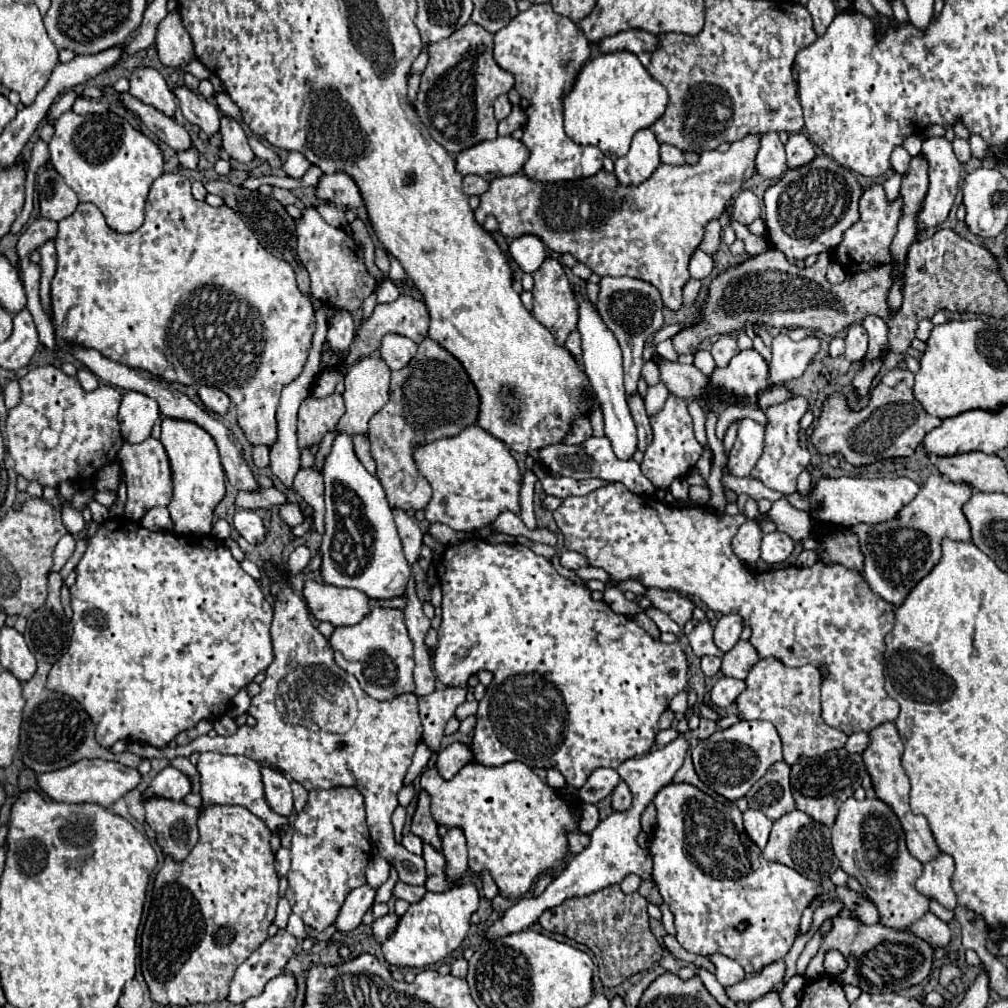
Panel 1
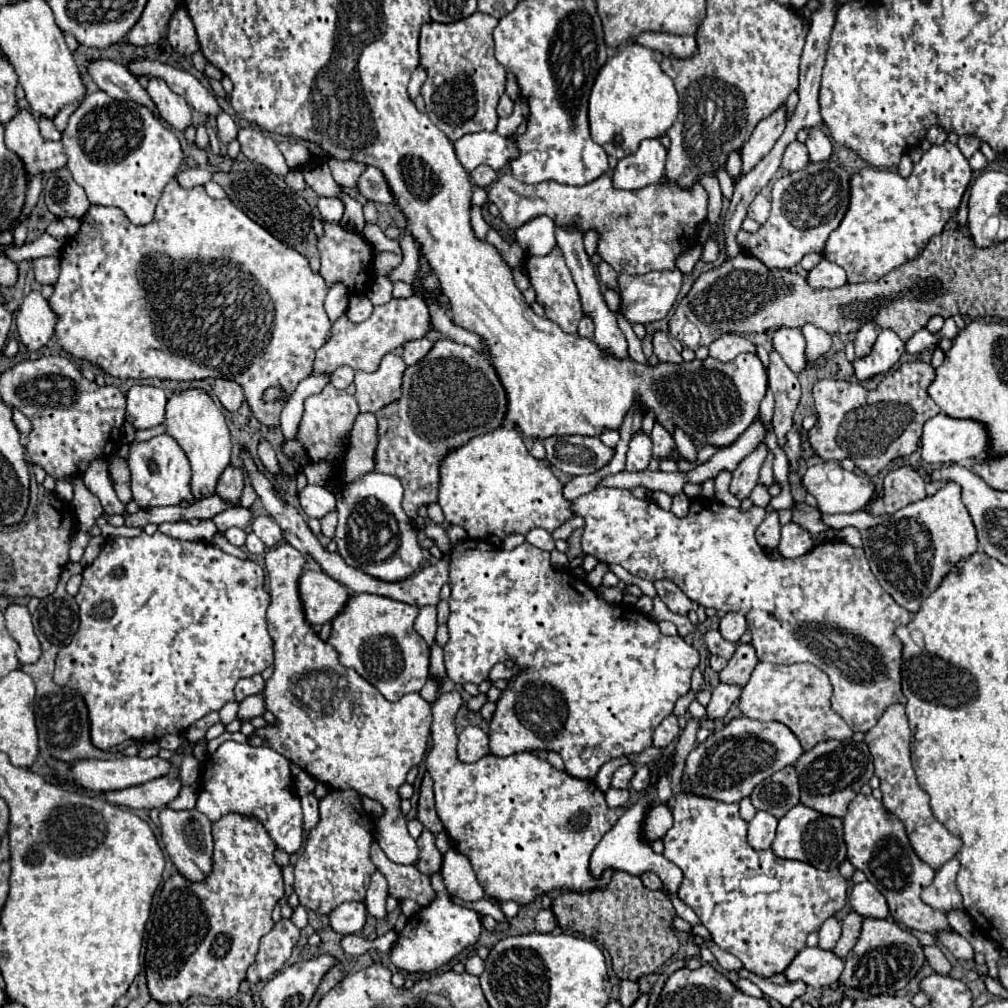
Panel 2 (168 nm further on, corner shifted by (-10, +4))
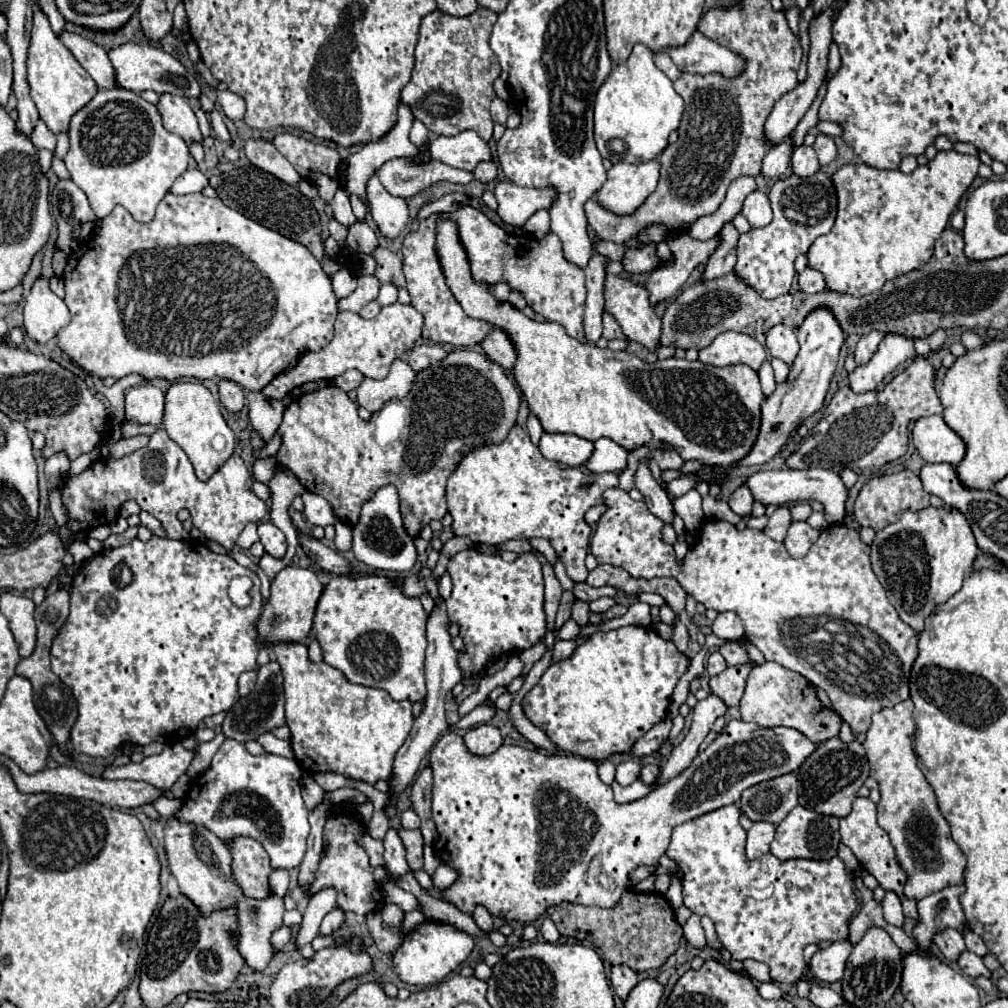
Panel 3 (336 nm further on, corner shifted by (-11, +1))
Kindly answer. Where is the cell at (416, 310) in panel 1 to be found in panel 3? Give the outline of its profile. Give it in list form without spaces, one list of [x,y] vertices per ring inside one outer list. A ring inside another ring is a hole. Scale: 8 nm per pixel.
[[[392,303],[388,307],[382,307],[380,313],[372,319],[364,319],[358,313],[342,311],[336,317],[332,341],[316,353],[314,351],[300,353],[296,365],[278,373],[262,391],[266,397],[282,399],[298,385],[310,381],[334,379],[348,369],[358,369],[360,373],[372,379],[384,379],[390,371],[392,361],[414,347],[414,343],[420,339],[420,331],[422,331],[422,315],[412,305]]]

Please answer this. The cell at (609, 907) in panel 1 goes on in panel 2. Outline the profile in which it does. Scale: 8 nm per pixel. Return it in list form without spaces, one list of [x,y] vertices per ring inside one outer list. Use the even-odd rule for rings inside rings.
[[[615,872],[605,888],[591,892],[561,892],[551,906],[559,926],[567,932],[581,932],[609,952],[613,972],[621,980],[637,980],[655,972],[679,948],[671,920],[675,910],[663,890],[647,890],[639,876]]]

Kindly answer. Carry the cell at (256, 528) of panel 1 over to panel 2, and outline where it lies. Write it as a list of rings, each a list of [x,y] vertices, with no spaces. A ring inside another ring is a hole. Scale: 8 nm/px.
[[[255,516],[251,522],[253,532],[265,542],[267,548],[273,548],[279,544],[279,540],[283,538],[281,528],[275,524],[275,520],[271,516]]]

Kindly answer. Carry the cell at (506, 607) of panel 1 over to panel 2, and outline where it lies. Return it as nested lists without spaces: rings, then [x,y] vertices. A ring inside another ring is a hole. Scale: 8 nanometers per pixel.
[[[465,538],[463,542],[459,542],[459,546],[453,548],[451,552],[451,574],[449,574],[449,586],[451,586],[451,598],[449,598],[449,608],[451,608],[451,616],[449,616],[449,642],[443,648],[445,654],[445,670],[447,670],[447,678],[451,678],[457,684],[465,684],[465,682],[481,682],[487,678],[489,670],[497,664],[497,662],[505,662],[505,660],[513,660],[519,666],[519,676],[513,676],[507,684],[507,688],[503,690],[503,694],[497,700],[497,710],[491,718],[489,724],[489,750],[495,756],[511,756],[517,752],[557,752],[561,754],[563,762],[565,762],[565,770],[567,774],[581,778],[581,780],[595,780],[599,768],[619,756],[631,756],[631,754],[639,754],[647,748],[651,748],[653,744],[653,732],[655,728],[663,722],[663,718],[673,714],[673,706],[677,702],[677,698],[685,696],[689,692],[689,678],[691,672],[697,668],[699,664],[699,652],[687,644],[681,636],[663,636],[657,622],[651,622],[645,614],[637,612],[635,608],[631,608],[631,622],[627,620],[627,610],[619,604],[607,604],[591,586],[587,586],[585,582],[573,578],[569,572],[561,572],[557,568],[551,566],[549,562],[549,552],[535,548],[529,542],[523,542],[521,546],[517,546],[515,550],[507,552],[499,546],[489,544],[487,540],[473,540],[473,538]],[[583,748],[593,748],[593,754],[587,762],[583,762],[579,758],[579,752]]]

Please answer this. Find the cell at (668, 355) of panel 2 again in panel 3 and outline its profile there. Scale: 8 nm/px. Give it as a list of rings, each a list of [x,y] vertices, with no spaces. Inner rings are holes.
[[[606,275],[604,281],[604,311],[610,313],[616,323],[620,325],[620,329],[624,331],[624,335],[644,347],[648,347],[650,351],[658,349],[658,339],[660,339],[660,317],[656,317],[654,307],[650,305],[648,299],[648,289],[642,283],[632,281],[630,277],[622,277],[622,275]]]

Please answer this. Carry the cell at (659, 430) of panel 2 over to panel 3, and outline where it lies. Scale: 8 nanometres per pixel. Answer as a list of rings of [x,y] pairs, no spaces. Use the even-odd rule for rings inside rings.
[[[656,449],[650,455],[656,459],[656,463],[660,465],[662,471],[664,469],[682,469],[684,461],[680,459],[680,455],[674,449]]]

